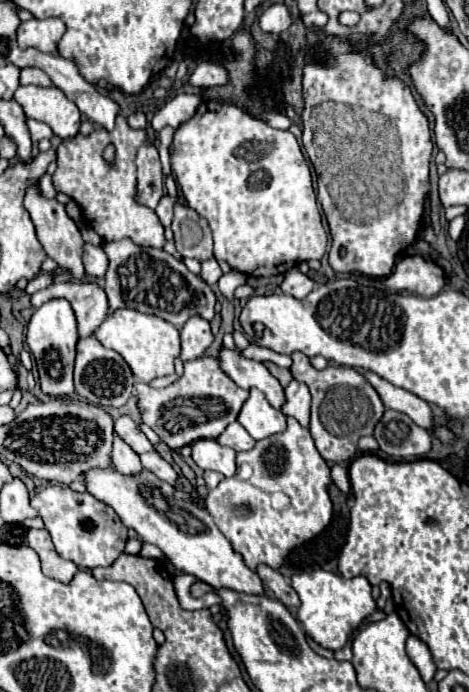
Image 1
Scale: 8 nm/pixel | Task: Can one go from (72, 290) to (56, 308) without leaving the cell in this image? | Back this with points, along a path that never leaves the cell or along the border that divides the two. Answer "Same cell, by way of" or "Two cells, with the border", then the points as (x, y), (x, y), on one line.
Two cells, with the border (35, 310), (46, 303), (46, 301), (50, 301), (50, 299), (67, 299), (72, 304), (76, 316), (79, 338)

